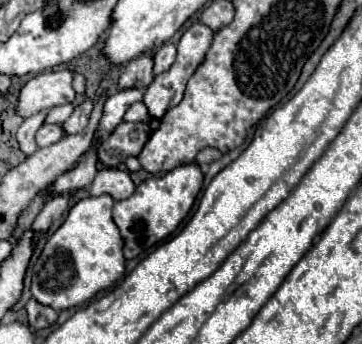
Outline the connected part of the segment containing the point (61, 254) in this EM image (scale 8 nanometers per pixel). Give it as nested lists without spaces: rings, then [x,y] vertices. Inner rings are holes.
[[[109,194],[87,196],[71,206],[63,224],[47,240],[33,266],[31,294],[37,302],[55,310],[89,302],[97,292],[113,286],[125,272],[123,238],[111,218],[115,200]]]

